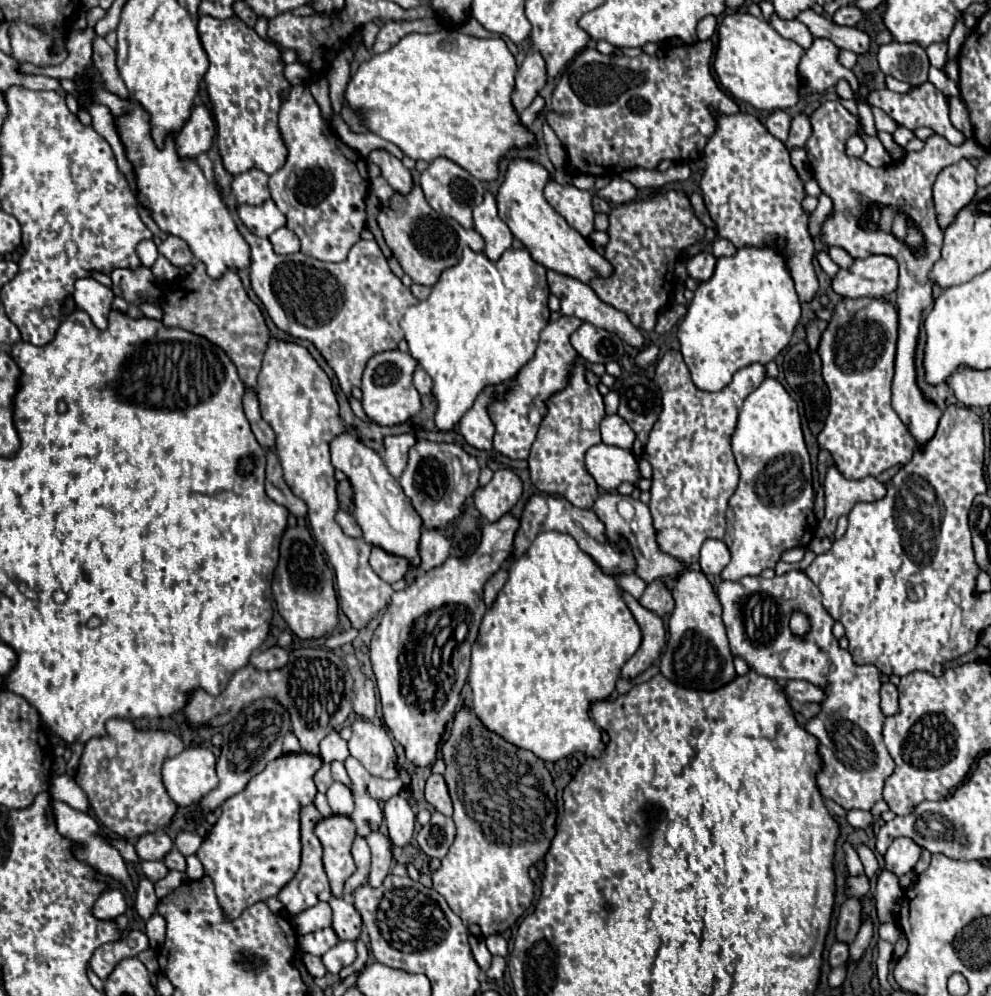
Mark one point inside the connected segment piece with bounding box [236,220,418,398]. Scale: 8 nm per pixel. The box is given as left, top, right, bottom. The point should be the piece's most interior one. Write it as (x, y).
(350, 311)

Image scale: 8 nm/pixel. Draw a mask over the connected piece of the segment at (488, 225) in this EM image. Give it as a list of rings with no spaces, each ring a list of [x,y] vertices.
[[[486,190],[482,204],[478,204],[472,210],[472,214],[474,214],[474,228],[486,242],[484,254],[490,260],[498,260],[502,256],[502,252],[512,246],[514,236],[512,236],[510,228],[506,226],[506,222],[498,216],[496,198],[492,196],[492,192]]]

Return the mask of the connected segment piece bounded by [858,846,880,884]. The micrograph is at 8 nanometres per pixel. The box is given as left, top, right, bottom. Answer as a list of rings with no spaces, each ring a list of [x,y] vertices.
[[[860,846],[860,848],[858,848],[858,856],[860,856],[862,864],[864,864],[864,870],[866,870],[868,880],[874,884],[878,872],[880,872],[880,866],[878,866],[878,860],[876,860],[874,852],[872,852],[870,848],[866,848],[866,846]]]

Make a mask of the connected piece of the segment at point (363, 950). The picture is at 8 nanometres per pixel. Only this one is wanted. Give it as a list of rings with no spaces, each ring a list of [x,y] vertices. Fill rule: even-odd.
[[[362,938],[356,940],[356,950],[358,950],[356,962],[354,962],[352,966],[346,966],[346,968],[340,972],[340,978],[346,978],[348,974],[354,974],[354,972],[358,972],[358,970],[364,968],[364,964],[366,964],[366,960],[368,960],[368,948],[366,948],[366,944],[364,944]]]

